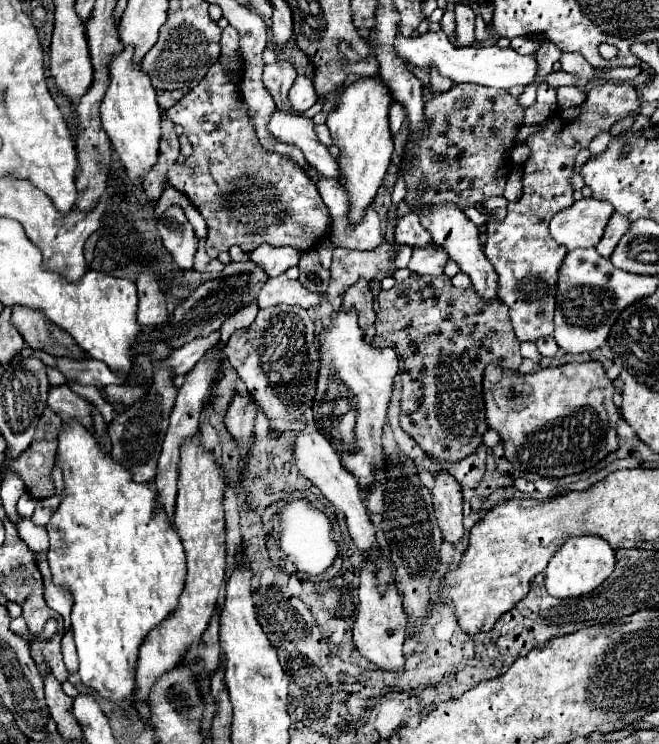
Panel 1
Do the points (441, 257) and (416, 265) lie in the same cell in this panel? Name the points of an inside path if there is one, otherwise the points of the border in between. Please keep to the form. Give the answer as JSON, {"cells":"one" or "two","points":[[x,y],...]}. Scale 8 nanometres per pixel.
{"cells":"one","points":[[428,265]]}

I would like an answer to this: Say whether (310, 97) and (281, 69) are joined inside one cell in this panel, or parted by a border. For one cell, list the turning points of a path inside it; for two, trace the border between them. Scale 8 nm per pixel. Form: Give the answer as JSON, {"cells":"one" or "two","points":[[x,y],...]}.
{"cells":"two","points":[[298,74],[293,86],[288,88],[287,92],[290,104],[299,115]]}

